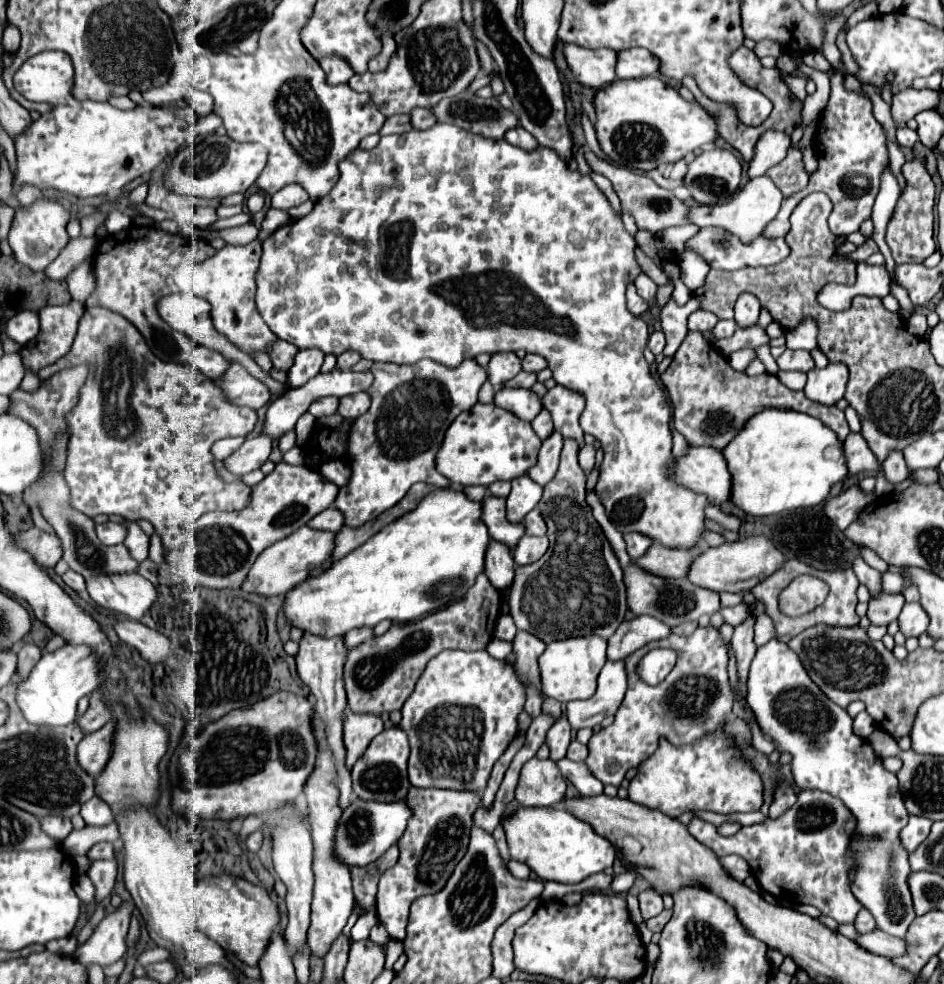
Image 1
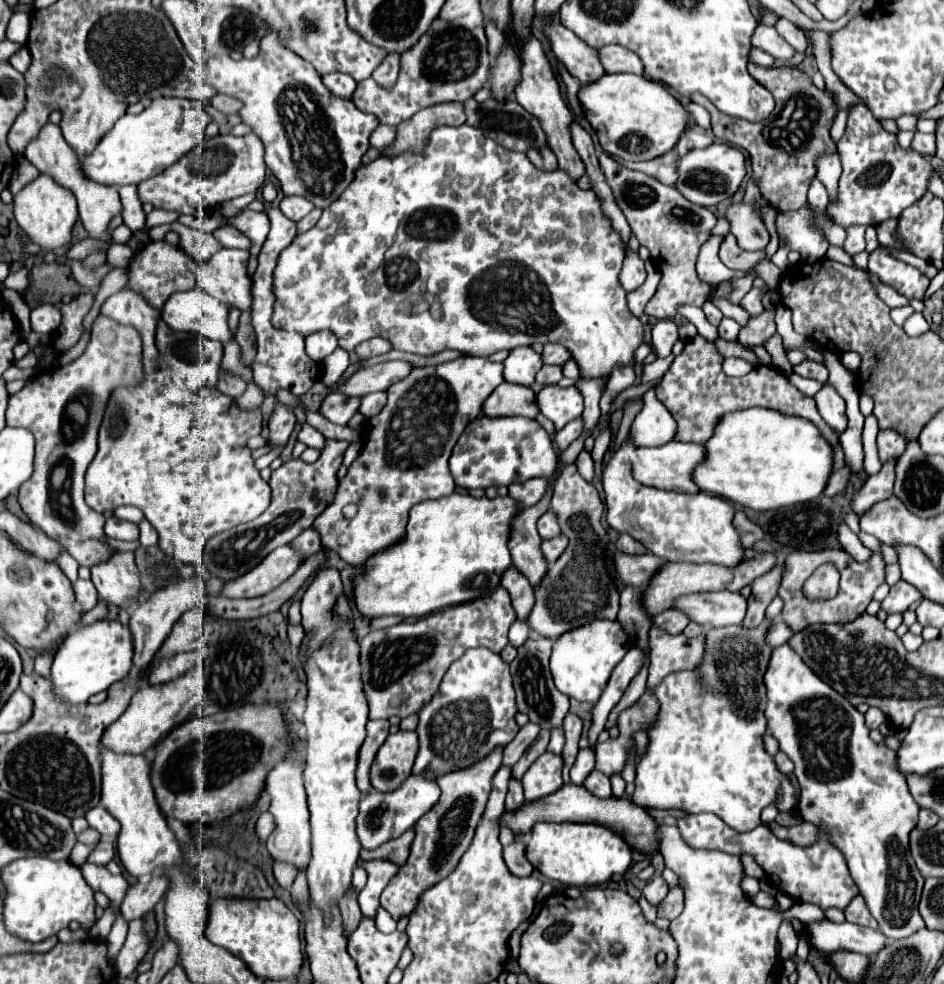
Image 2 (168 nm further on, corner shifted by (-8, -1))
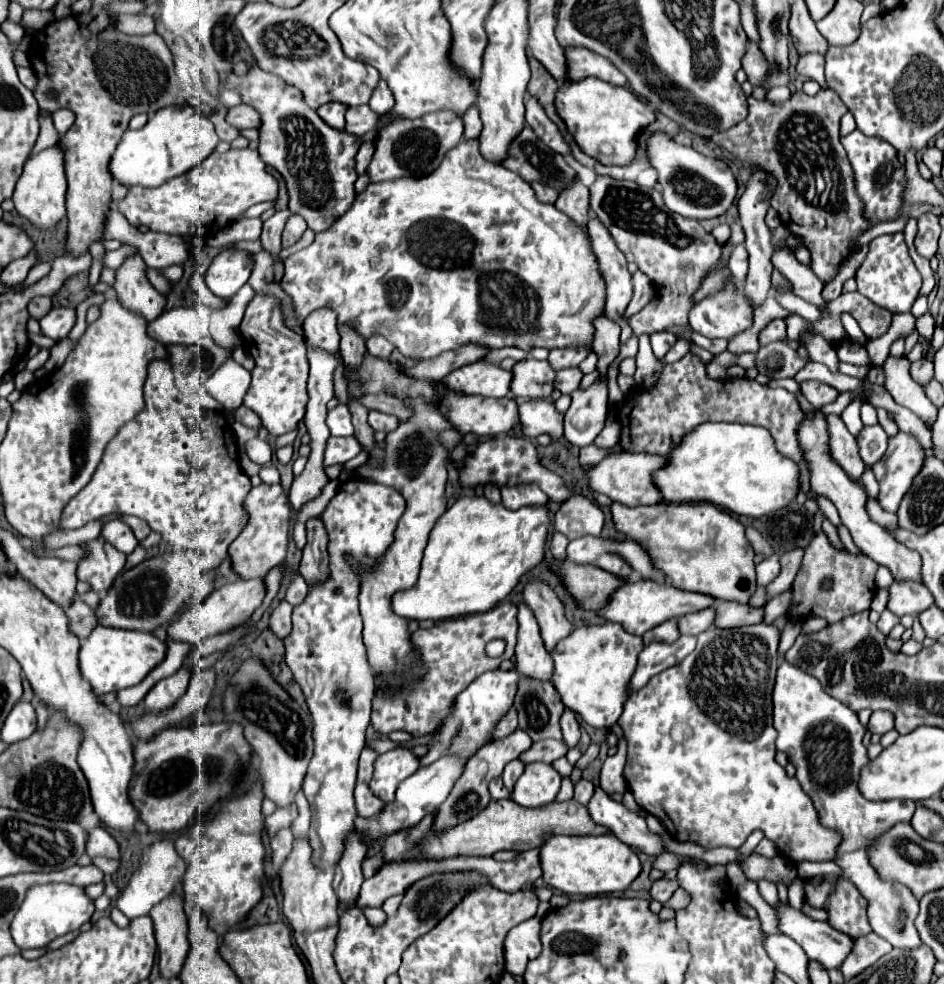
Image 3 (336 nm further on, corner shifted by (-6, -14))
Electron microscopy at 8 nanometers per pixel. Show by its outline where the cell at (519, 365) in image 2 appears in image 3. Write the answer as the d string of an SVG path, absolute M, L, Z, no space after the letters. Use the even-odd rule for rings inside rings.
M525 358L513 366L511 394L515 398L547 398L553 392L555 372L547 360Z

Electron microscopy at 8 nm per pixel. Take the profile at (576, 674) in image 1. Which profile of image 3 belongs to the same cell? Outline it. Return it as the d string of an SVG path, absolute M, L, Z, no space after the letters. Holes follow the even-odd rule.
M615 622L597 626L581 626L563 638L551 652L555 670L553 686L557 688L563 704L577 712L593 728L611 728L629 696L627 682L635 672L637 656L643 650L643 638L631 636Z

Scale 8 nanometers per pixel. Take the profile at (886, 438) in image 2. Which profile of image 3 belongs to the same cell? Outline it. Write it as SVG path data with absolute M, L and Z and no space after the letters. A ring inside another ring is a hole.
M879 424L865 426L857 438L859 454L861 454L863 462L867 466L873 466L875 462L879 462L887 450L887 442L889 442L889 436L885 434L885 430Z

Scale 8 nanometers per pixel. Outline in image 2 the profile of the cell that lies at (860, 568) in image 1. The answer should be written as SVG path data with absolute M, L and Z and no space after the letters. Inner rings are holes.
M841 523L839 527L837 527L837 541L841 543L841 547L853 557L853 559L857 559L857 561L865 561L865 559L869 559L869 549L867 547L863 547L863 543L859 541L859 537L845 525L845 523Z

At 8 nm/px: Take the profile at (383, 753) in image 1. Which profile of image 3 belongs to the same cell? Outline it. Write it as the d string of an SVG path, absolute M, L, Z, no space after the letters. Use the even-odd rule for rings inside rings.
M409 748L389 750L377 758L375 774L369 788L383 802L391 802L395 798L399 782L411 776L417 768L419 768L419 758Z

